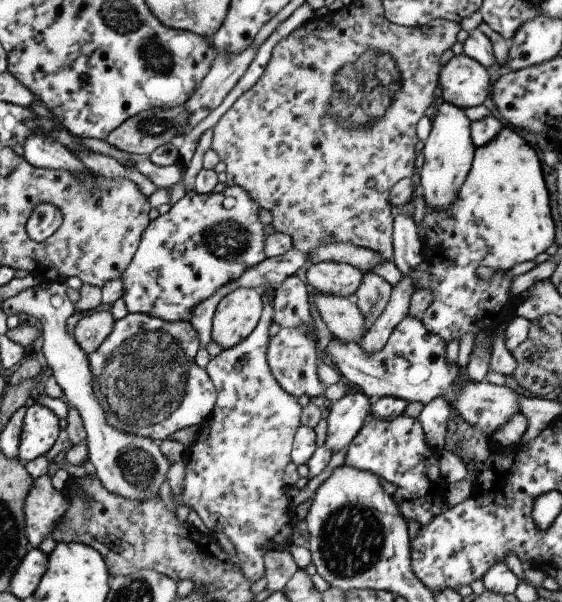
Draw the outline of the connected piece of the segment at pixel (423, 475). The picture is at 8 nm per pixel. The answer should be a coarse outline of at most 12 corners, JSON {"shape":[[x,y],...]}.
{"shape":[[418,418],[366,422],[345,464],[397,485],[405,520],[446,510],[440,473]]}

